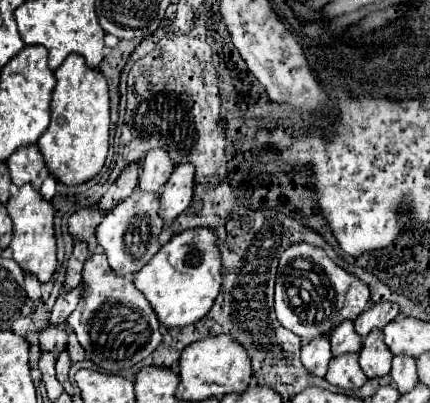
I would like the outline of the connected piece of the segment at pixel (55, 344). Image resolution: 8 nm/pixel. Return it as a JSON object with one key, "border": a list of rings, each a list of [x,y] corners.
{"border":[[[60,323],[60,325],[46,325],[40,333],[38,333],[38,339],[40,339],[40,349],[42,351],[54,351],[54,353],[60,353],[66,349],[66,343],[68,343],[68,333],[66,333],[66,323]]]}

